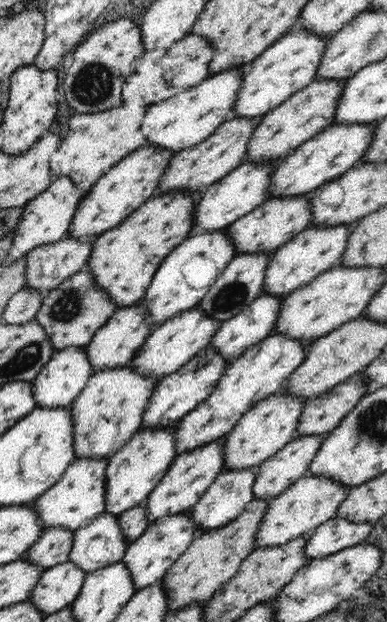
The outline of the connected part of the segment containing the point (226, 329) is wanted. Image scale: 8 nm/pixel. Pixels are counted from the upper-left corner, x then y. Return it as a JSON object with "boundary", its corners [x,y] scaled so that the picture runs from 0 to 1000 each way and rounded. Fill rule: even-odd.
{"boundary":[[[680,469],[615,506],[571,518],[543,558],[607,577],[636,561],[711,535],[739,479]]]}

